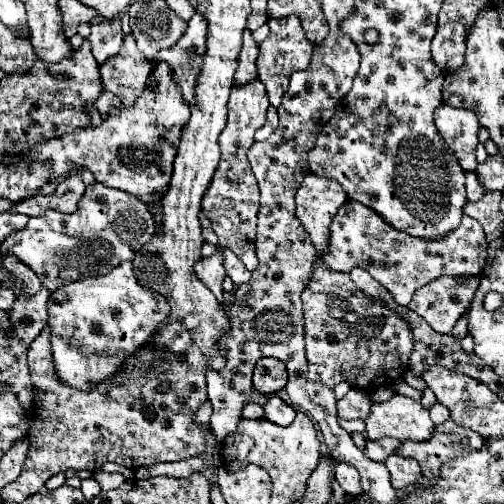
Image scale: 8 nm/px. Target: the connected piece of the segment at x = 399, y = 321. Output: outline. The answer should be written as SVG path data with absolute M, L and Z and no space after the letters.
M316 258L312 268L312 278L302 292L304 302L304 340L306 340L306 358L308 358L308 380L318 380L328 388L334 388L338 382L346 380L352 388L362 388L371 392L378 386L390 386L394 380L400 380L408 370L408 360L414 350L414 334L410 324L390 310L382 300L366 296L352 278L344 272L324 266L322 258Z

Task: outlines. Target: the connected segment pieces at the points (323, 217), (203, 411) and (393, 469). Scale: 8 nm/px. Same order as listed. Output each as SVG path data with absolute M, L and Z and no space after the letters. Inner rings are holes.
M308 174L295 195L296 216L322 256L330 242L330 224L338 208L348 200L340 182Z
M207 400L200 408L196 411L195 417L196 422L200 426L209 426L210 424L210 417L212 415L213 408L209 400Z
M392 454L388 458L388 462L384 462L390 470L390 478L392 478L392 486L396 486L396 490L404 490L410 486L416 486L422 478L420 474L420 466L416 460L412 458L402 458Z

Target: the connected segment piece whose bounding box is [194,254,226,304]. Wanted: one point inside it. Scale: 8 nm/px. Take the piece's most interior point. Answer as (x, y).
(209, 271)

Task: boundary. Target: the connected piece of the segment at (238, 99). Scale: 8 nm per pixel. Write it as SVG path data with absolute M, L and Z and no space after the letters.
M252 80L248 84L232 84L230 100L228 100L228 124L220 134L220 150L222 158L216 168L216 178L212 178L212 186L208 186L202 198L202 212L212 222L212 230L218 236L218 244L230 248L248 270L258 266L258 258L254 252L256 238L256 214L258 214L258 184L250 170L248 150L254 144L254 132L266 122L266 110L270 102L260 80Z

